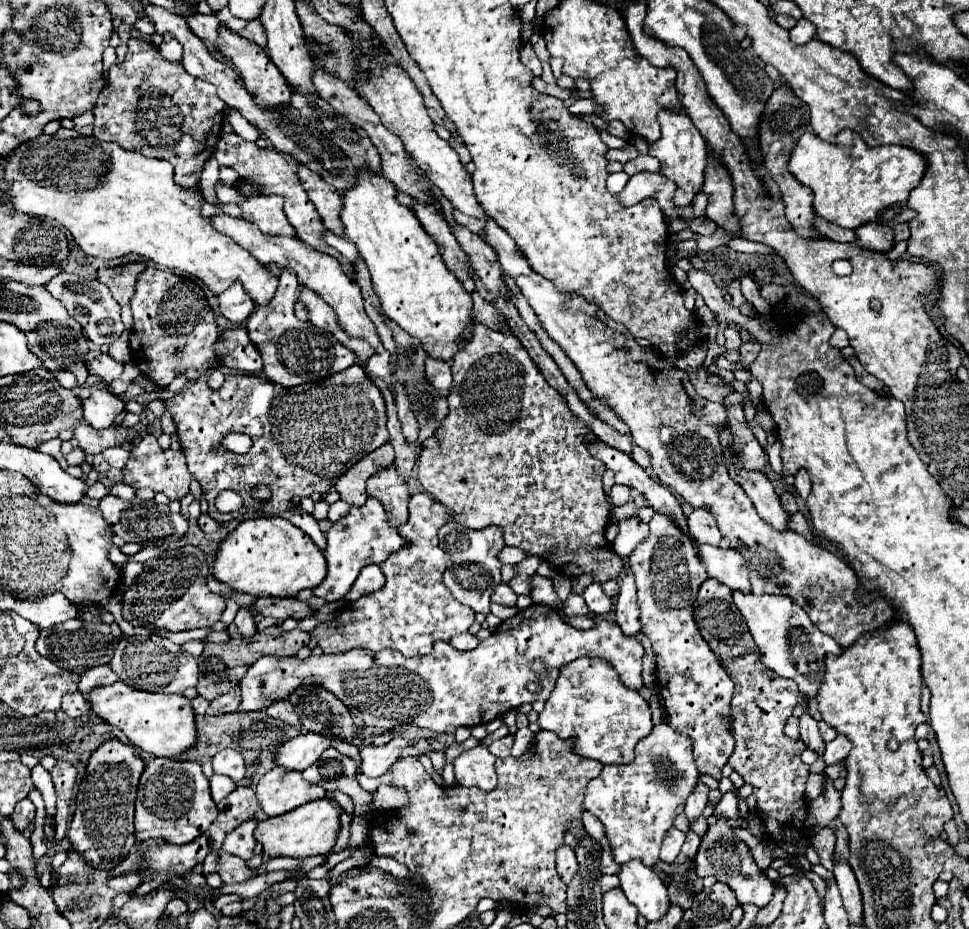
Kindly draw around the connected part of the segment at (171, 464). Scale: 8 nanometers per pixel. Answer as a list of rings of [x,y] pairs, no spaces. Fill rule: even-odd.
[[[145,434],[131,450],[129,462],[123,468],[123,482],[133,486],[135,490],[139,488],[151,488],[155,492],[167,494],[169,500],[181,500],[189,492],[189,482],[191,474],[185,464],[185,456],[181,450],[163,450],[153,434]]]

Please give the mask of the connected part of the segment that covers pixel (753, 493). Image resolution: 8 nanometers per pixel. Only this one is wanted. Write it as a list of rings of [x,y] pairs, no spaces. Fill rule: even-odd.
[[[725,428],[721,434],[719,434],[719,440],[721,440],[721,446],[723,446],[723,452],[725,452],[725,458],[727,458],[727,466],[729,468],[729,474],[731,478],[745,490],[745,494],[751,498],[751,502],[755,504],[755,510],[757,514],[769,522],[775,530],[779,532],[785,532],[787,530],[787,522],[789,522],[789,514],[783,510],[781,506],[781,500],[779,496],[775,494],[771,482],[767,480],[765,474],[761,472],[747,472],[747,470],[737,470],[733,468],[731,464],[731,450],[727,448],[729,440],[731,440],[731,434],[729,430]]]

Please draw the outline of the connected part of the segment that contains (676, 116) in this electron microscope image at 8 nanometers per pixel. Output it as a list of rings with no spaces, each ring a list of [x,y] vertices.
[[[661,110],[659,112],[659,124],[661,124],[661,138],[649,146],[649,154],[659,158],[661,172],[669,180],[677,184],[677,194],[675,194],[675,204],[685,206],[689,204],[695,194],[703,186],[703,174],[707,166],[707,144],[699,130],[693,126],[691,118],[687,118],[681,112],[673,110]]]

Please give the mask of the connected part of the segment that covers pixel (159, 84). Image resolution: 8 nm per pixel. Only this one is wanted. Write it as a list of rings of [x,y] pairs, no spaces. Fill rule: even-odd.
[[[131,38],[127,42],[125,60],[111,66],[109,80],[105,88],[99,92],[97,104],[93,108],[95,114],[93,136],[97,140],[113,140],[119,146],[133,152],[141,152],[147,158],[159,158],[171,162],[175,168],[175,182],[181,188],[197,190],[203,164],[213,156],[215,142],[219,140],[223,128],[221,112],[225,112],[225,104],[219,100],[213,84],[207,84],[205,80],[199,78],[191,78],[191,74],[187,74],[181,64],[163,60],[161,52],[151,42]]]

